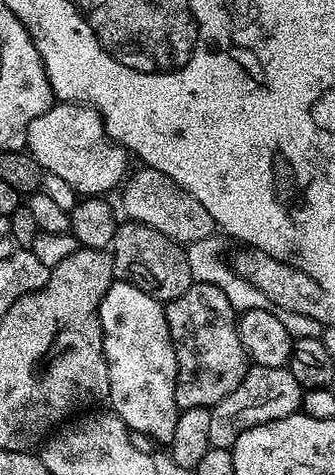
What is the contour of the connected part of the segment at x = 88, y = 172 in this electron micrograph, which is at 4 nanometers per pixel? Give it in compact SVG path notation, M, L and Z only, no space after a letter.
M53 103L34 122L26 134L26 151L44 172L58 174L62 182L70 182L76 193L84 188L101 188L105 194L119 185L129 171L129 153L104 132L104 120L87 104Z

